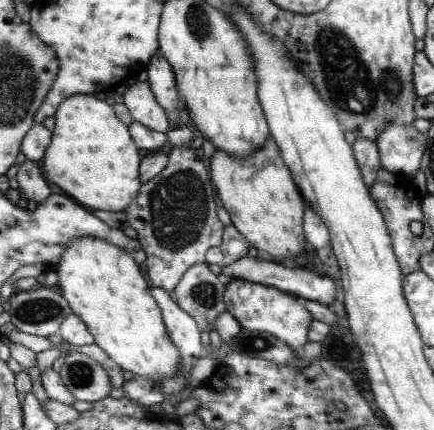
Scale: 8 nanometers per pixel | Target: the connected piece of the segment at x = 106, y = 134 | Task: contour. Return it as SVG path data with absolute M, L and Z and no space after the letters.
M76 94L60 105L55 116L56 128L53 142L46 153L42 165L50 182L62 186L70 196L78 198L86 207L108 212L124 212L128 204L136 202L136 196L141 191L138 180L138 166L141 166L140 150L133 141L129 125L124 126L117 116L114 116L112 106L95 95Z

